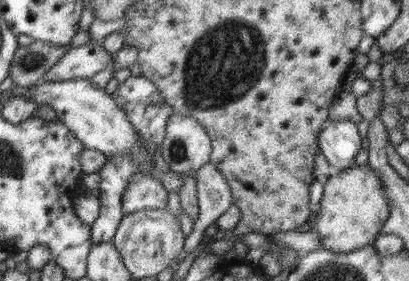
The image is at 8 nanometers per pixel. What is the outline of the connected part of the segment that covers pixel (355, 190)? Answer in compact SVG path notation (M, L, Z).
M354 164L336 176L330 176L324 184L320 206L311 219L311 226L319 233L321 249L334 253L346 253L373 244L390 211L383 183L369 165Z

